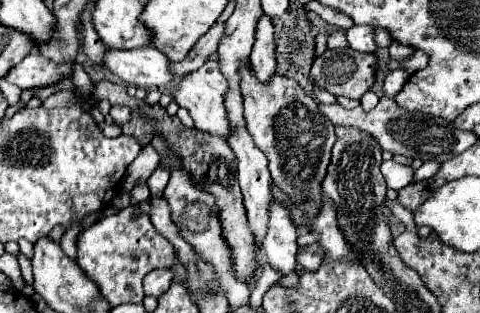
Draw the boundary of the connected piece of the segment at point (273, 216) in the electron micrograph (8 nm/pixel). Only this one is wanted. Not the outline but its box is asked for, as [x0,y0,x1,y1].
[263,198,297,274]

